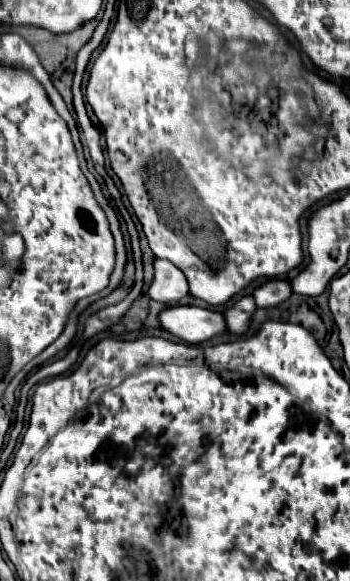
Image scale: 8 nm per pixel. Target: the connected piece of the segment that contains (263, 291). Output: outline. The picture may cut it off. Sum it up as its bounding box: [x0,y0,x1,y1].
[251,279,291,307]

